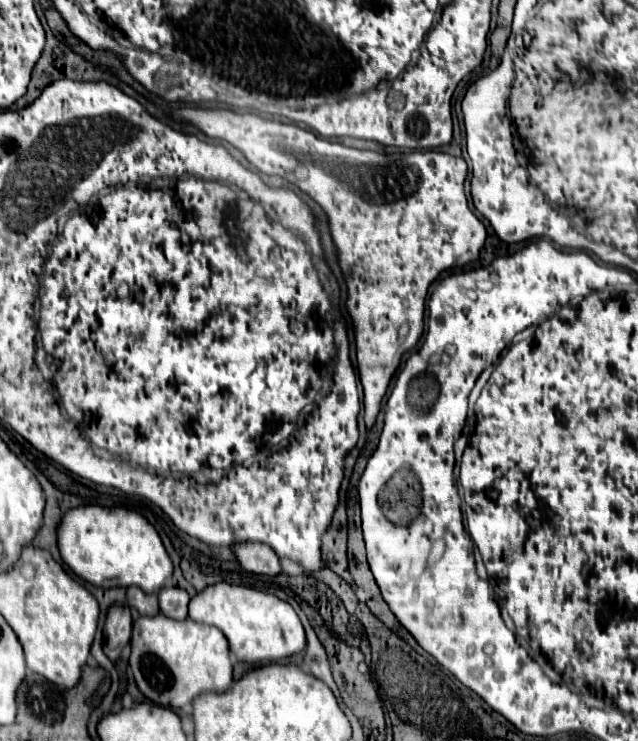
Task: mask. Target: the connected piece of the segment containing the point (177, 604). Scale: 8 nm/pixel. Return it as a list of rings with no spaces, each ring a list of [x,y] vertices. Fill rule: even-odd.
[[[162,587],[160,589],[160,611],[170,619],[186,619],[188,615],[188,593],[180,587]]]

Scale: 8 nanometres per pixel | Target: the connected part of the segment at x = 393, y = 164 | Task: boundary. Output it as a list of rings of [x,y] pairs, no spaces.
[[[172,109],[170,117],[178,123],[198,127],[210,139],[232,143],[244,153],[248,163],[268,177],[282,177],[296,185],[302,193],[314,199],[328,217],[328,229],[336,247],[338,265],[348,285],[346,309],[352,317],[356,337],[358,371],[366,395],[366,429],[372,429],[380,403],[386,395],[392,375],[396,373],[404,351],[410,351],[424,331],[424,299],[430,283],[446,269],[462,267],[480,259],[480,249],[486,241],[482,221],[468,209],[464,195],[464,179],[468,173],[466,161],[440,151],[414,153],[376,153],[340,145],[340,137],[321,137],[312,130],[266,119],[256,113],[236,113],[230,109]]]

